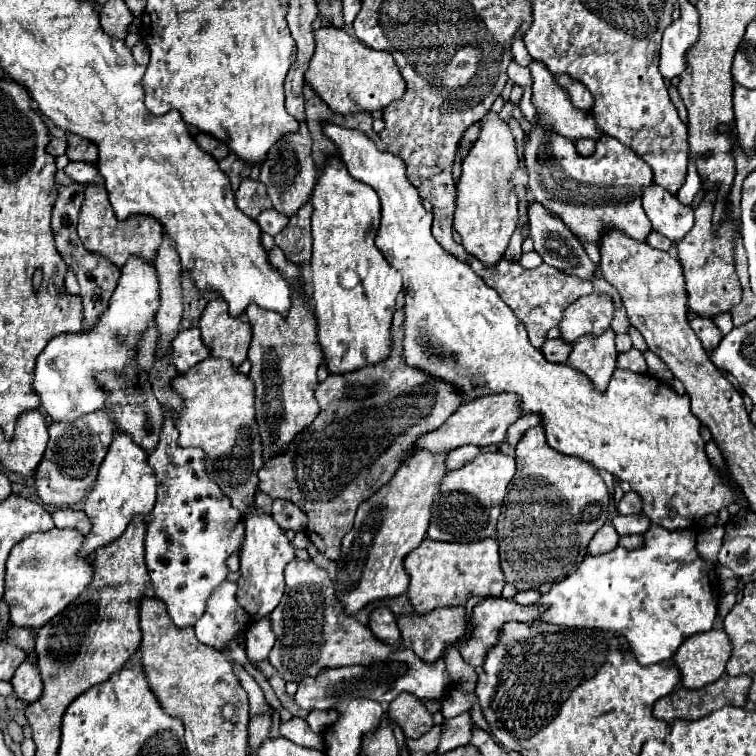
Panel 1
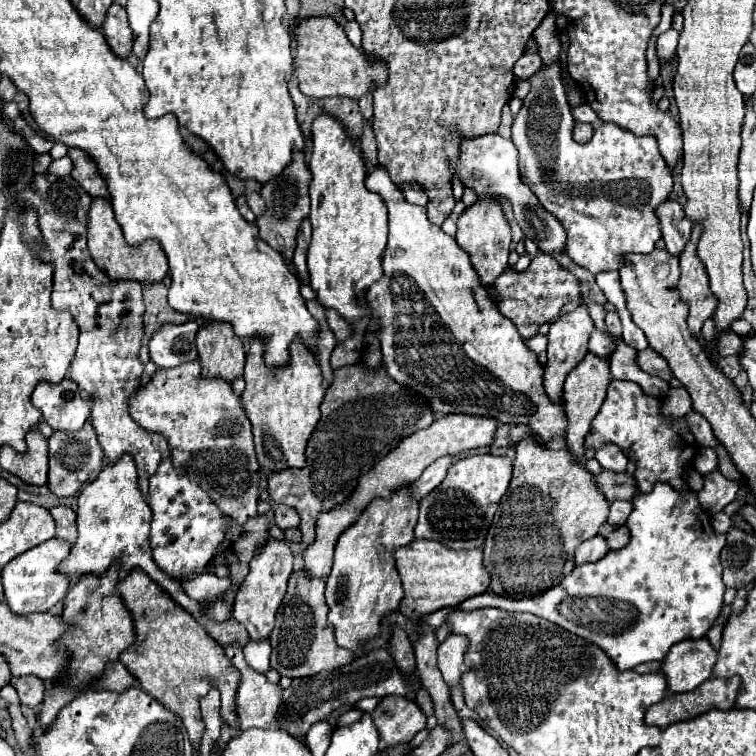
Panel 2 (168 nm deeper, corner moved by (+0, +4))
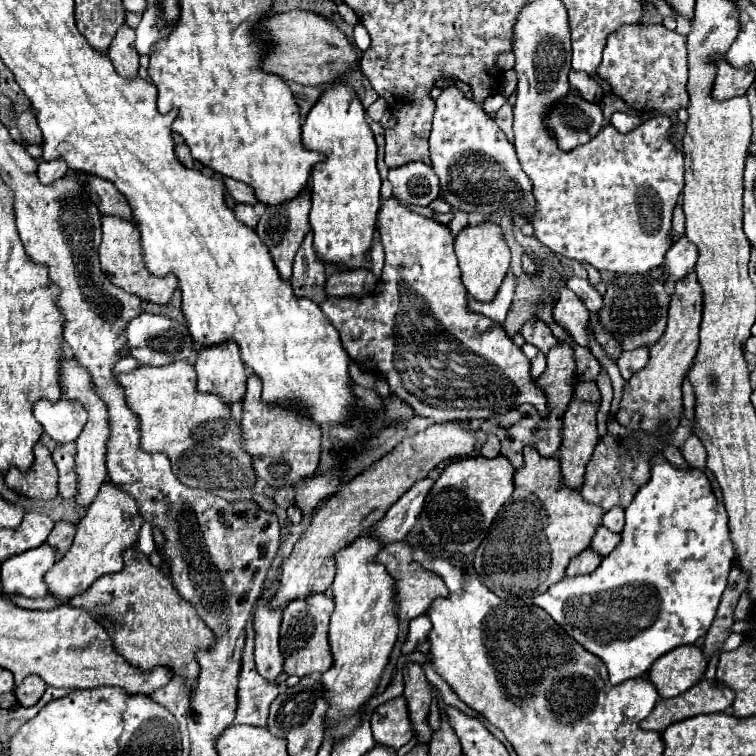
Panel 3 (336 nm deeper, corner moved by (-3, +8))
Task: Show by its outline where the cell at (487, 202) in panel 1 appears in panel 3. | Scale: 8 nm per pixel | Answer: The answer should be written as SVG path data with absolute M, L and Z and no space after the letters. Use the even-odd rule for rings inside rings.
M484 222L474 228L468 226L458 234L454 248L462 270L462 284L466 286L470 298L478 302L492 302L510 266L510 250L504 242L500 226L496 226L494 222Z

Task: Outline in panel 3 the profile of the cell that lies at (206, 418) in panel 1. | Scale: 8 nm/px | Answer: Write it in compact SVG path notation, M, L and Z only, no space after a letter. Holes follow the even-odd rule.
M172 362L168 366L138 366L132 372L118 374L116 382L124 388L128 408L140 420L140 448L144 452L162 452L172 462L174 476L192 488L208 490L228 502L252 500L256 474L252 468L252 458L244 452L240 444L240 428L230 416L228 404L220 404L218 396L196 392L196 370L188 362Z

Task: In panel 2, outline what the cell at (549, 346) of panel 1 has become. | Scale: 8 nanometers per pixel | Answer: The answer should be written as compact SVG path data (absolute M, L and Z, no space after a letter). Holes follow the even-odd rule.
M543 334L533 336L533 340L527 340L527 346L537 354L541 364L547 362L547 336L543 336Z

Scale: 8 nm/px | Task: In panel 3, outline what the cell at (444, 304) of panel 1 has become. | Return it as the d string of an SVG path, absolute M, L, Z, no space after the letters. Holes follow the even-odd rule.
M382 200L380 208L380 240L386 252L382 278L374 294L360 302L350 298L328 298L322 308L330 324L340 332L340 340L348 356L386 378L390 392L412 406L416 416L432 418L436 424L452 420L486 420L492 414L504 414L508 408L532 404L542 416L548 416L544 392L536 388L530 376L528 358L506 336L504 328L490 318L468 310L468 294L460 284L460 268L454 254L454 238L448 226L432 218L410 212L400 200Z

